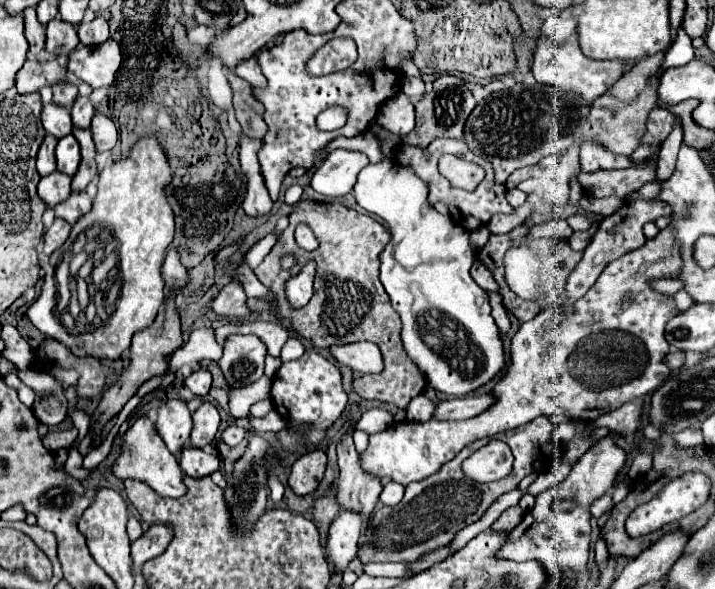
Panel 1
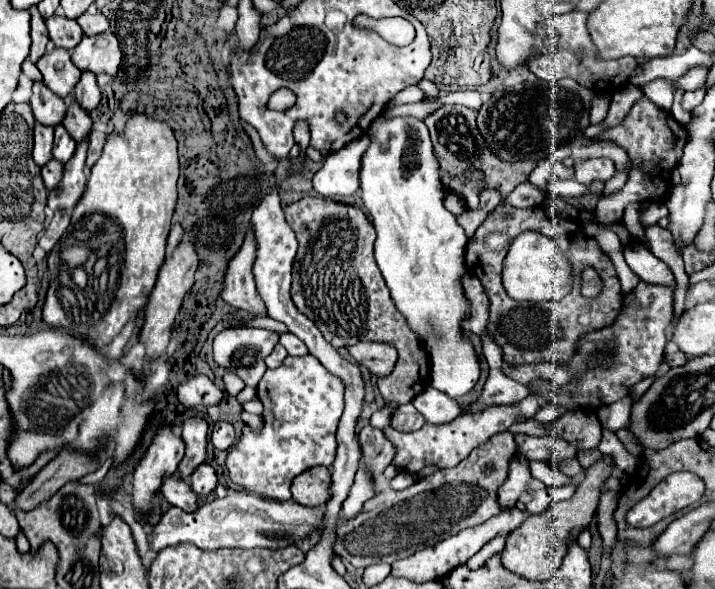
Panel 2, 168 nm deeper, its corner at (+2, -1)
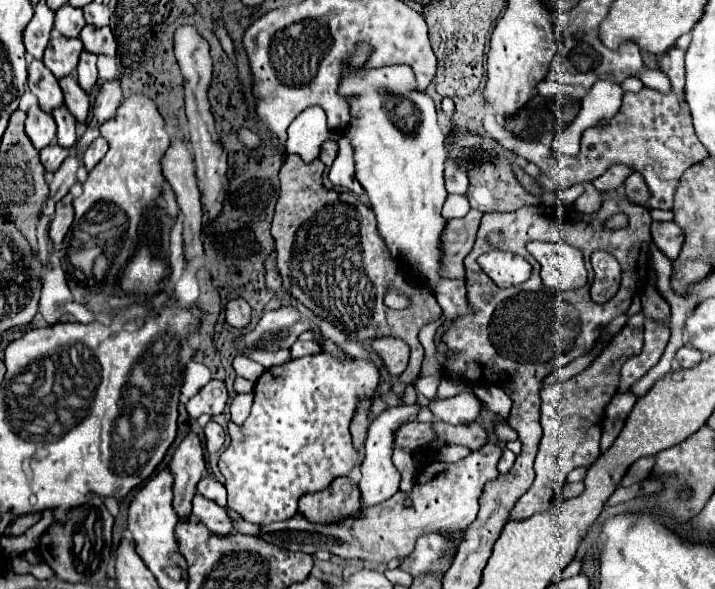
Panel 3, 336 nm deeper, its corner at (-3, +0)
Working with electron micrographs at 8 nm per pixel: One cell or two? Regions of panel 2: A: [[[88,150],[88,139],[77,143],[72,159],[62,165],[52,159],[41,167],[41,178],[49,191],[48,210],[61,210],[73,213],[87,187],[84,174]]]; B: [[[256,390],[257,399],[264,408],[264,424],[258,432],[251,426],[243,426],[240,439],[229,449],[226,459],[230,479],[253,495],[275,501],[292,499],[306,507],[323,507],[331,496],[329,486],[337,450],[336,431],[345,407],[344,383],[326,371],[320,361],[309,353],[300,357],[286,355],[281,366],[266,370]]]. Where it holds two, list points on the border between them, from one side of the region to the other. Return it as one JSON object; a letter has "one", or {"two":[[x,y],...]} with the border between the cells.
{"A":{"two":[[64,165],[59,183],[49,191]]},"B":{"two":[[330,469],[319,464],[300,472],[291,481],[291,498]]}}

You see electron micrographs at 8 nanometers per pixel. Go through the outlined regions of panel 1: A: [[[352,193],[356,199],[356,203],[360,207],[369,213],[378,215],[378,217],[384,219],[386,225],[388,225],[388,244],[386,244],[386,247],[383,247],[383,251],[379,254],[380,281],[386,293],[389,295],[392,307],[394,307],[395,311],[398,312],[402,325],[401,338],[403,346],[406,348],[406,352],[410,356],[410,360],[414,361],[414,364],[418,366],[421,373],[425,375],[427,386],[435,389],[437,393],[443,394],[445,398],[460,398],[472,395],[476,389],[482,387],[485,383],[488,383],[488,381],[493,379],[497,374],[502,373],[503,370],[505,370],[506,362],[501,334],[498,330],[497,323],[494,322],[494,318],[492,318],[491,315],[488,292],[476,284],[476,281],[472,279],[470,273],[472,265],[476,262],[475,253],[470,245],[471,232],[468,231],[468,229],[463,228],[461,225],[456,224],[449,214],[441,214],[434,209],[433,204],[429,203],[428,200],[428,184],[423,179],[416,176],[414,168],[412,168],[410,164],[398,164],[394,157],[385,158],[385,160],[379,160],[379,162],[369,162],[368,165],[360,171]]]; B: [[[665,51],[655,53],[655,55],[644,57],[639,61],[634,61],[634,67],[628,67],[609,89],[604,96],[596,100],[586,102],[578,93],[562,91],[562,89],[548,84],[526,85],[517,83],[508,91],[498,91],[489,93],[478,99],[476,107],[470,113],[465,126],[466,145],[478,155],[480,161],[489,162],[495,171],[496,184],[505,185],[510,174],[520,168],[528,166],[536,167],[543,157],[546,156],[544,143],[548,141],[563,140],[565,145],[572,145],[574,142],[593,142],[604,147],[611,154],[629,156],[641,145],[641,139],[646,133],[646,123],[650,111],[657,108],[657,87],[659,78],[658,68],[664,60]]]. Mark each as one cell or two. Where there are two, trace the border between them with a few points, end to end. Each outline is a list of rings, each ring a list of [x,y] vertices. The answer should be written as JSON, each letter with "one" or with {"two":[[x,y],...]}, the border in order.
{"A":"one","B":"one"}

